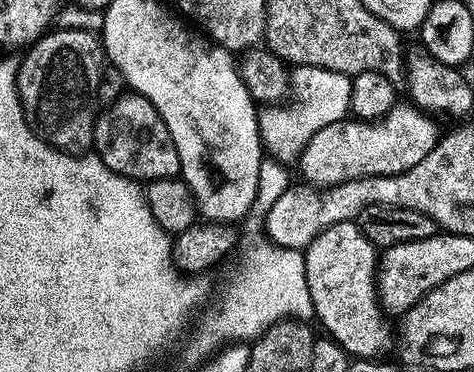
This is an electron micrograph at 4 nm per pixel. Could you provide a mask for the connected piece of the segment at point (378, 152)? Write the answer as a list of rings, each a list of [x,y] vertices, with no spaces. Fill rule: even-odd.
[[[395,104],[377,124],[343,120],[320,128],[320,132],[310,137],[297,159],[296,165],[302,169],[301,181],[315,188],[327,188],[357,178],[399,174],[420,164],[420,160],[437,146],[440,131],[434,127],[433,117],[417,108],[409,109]]]

